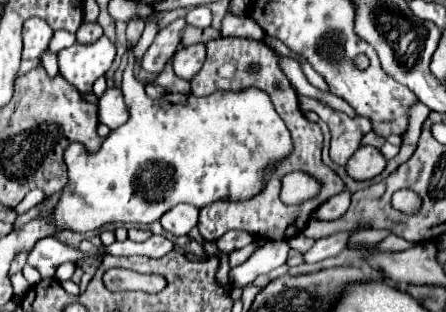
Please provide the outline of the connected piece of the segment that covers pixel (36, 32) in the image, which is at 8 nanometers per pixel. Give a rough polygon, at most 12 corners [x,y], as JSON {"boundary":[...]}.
{"boundary":[[40,18],[24,22],[22,58],[40,58],[52,30]]}

